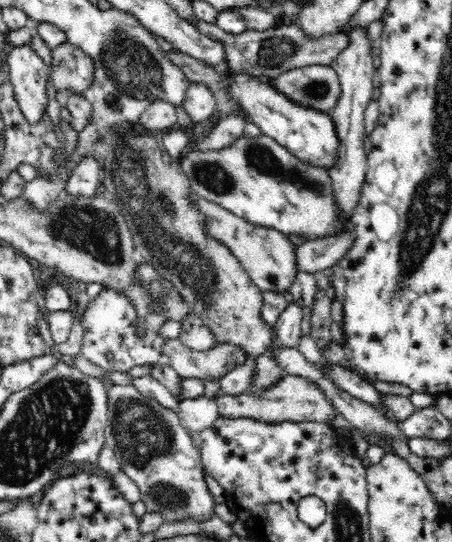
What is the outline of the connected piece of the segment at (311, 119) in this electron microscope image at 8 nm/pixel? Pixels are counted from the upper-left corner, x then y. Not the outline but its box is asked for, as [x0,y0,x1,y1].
[221,66,341,170]

